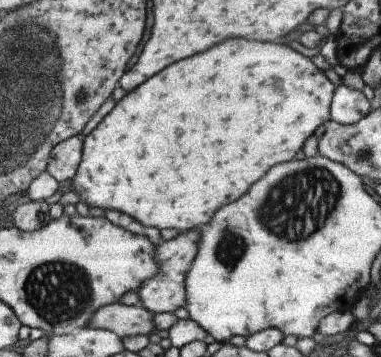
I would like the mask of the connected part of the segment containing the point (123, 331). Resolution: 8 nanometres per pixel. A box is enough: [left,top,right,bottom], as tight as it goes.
[87,302,155,338]

